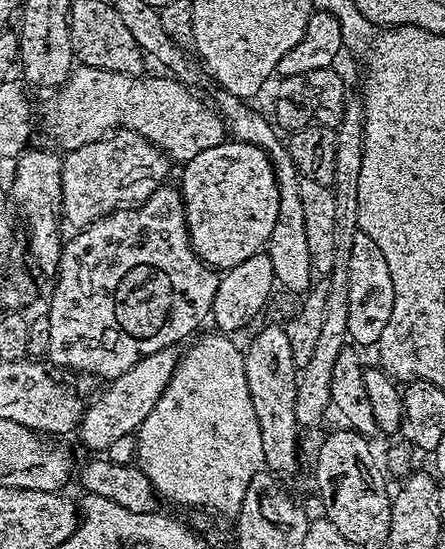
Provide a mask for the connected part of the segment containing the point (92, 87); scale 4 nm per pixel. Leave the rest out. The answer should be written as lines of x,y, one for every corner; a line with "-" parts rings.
76,66
68,80
48,99
43,111
57,147
65,153
78,150
119,128
147,138
178,163
221,145
227,139
227,126
220,112
203,103
192,86
171,75
164,76
140,77
106,68

